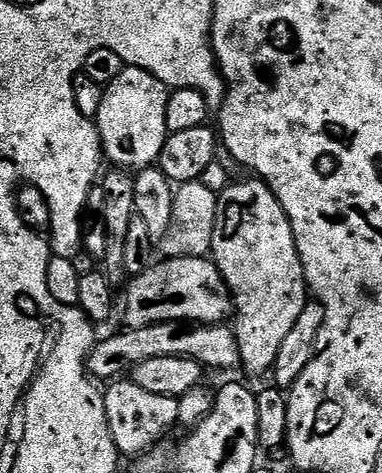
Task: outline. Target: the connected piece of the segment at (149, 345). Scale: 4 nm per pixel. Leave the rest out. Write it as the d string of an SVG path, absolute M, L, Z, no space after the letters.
M172 320L148 324L142 328L127 328L117 330L114 336L106 340L98 339L89 352L87 372L94 381L112 381L120 372L128 373L139 362L147 358L175 358L186 356L189 360L199 362L209 368L237 368L241 363L237 334L232 327L225 324L195 324L186 326L184 323Z

